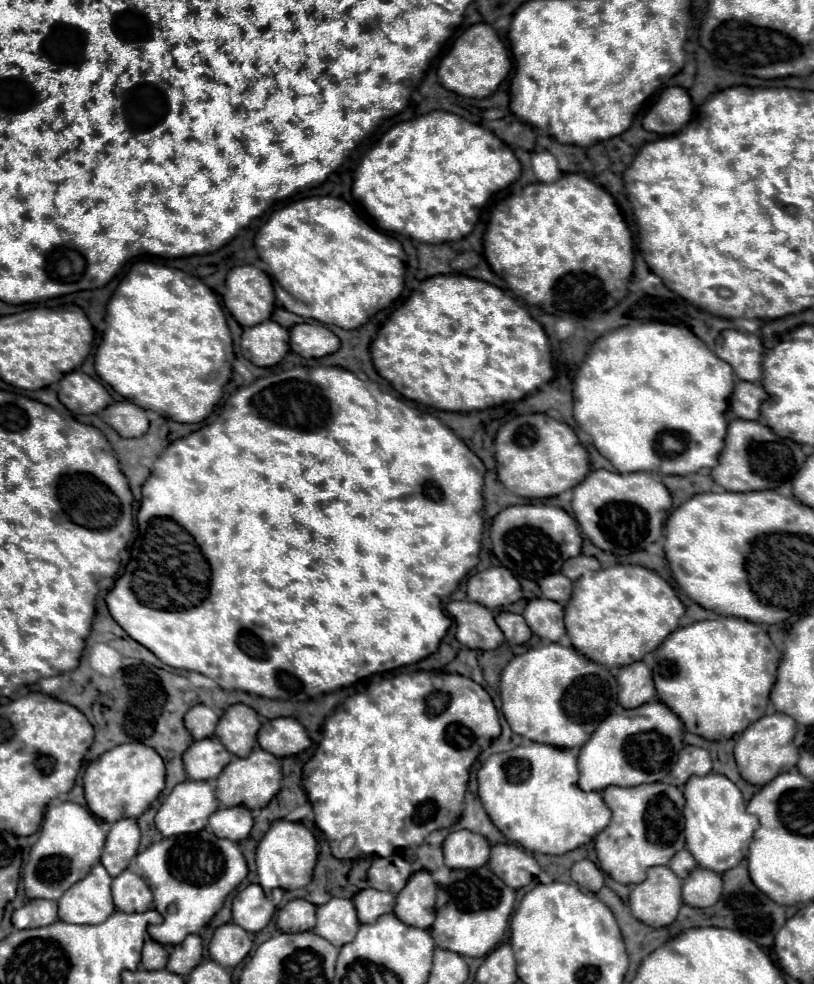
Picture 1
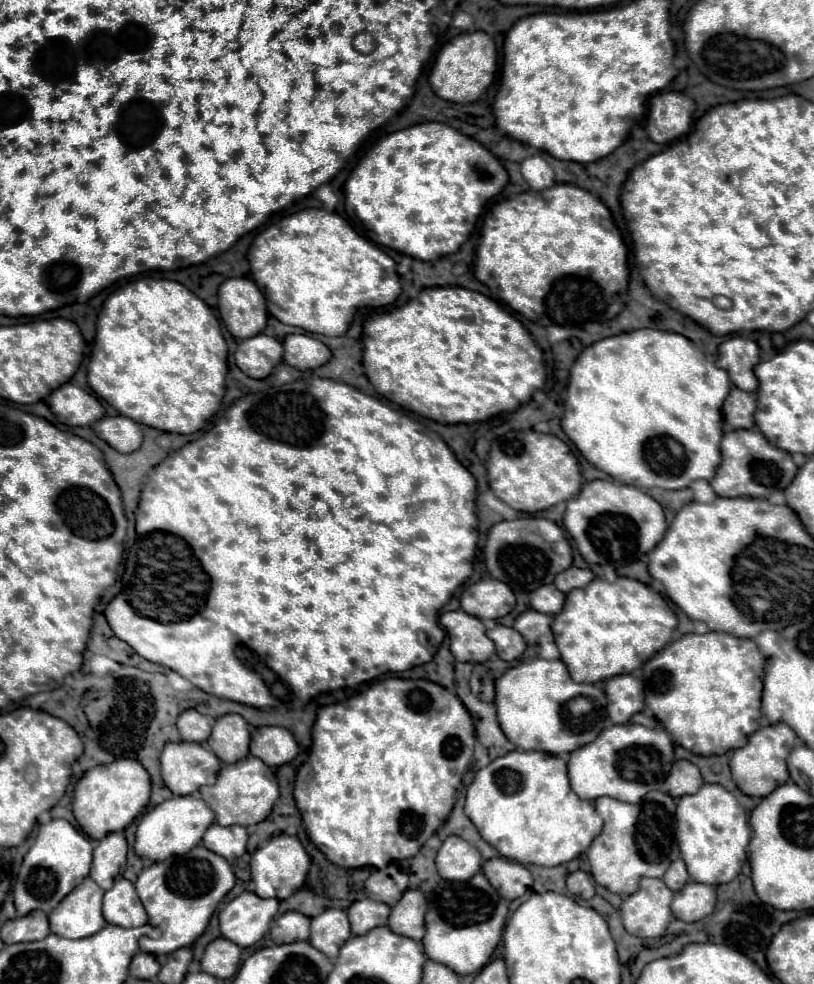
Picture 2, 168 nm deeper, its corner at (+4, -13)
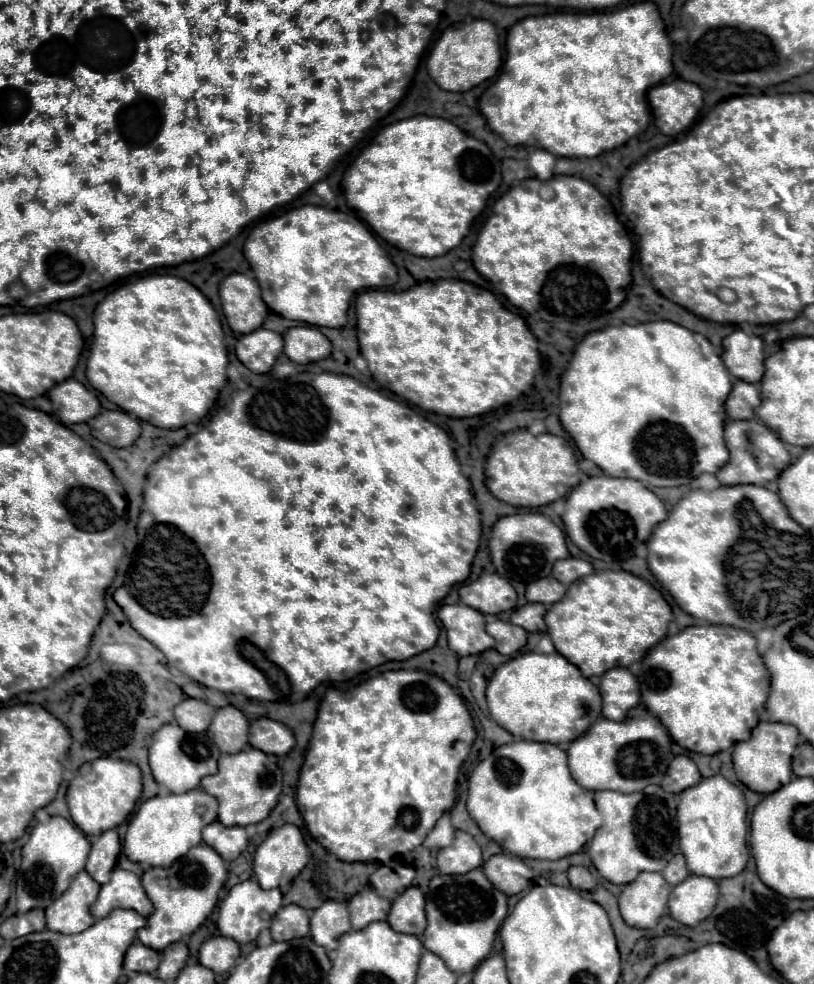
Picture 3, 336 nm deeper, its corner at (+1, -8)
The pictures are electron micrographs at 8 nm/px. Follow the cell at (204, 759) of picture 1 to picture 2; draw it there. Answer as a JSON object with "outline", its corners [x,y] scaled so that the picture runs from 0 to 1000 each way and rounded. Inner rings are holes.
{"outline":[[[206,753],[199,761],[197,786],[214,808],[233,808],[248,798],[263,798],[268,784],[270,771],[248,755]]]}

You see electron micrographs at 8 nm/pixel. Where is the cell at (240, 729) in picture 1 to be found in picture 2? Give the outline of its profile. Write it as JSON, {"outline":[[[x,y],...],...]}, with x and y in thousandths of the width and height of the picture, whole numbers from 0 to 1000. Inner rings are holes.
{"outline":[[[287,725],[268,729],[253,755],[265,765],[265,769],[270,769],[270,773],[290,775],[305,767],[305,735],[300,733],[300,729]]]}

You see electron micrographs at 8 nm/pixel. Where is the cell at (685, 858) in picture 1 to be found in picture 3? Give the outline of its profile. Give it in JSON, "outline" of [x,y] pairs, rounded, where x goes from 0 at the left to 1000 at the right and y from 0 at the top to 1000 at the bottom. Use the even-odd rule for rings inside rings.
{"outline":[[[839,868],[827,870],[827,872],[822,874],[822,878],[819,878],[819,882],[814,884],[814,892],[817,892],[824,900],[837,898],[844,890],[846,890],[846,884],[844,884],[844,878],[842,878]]]}

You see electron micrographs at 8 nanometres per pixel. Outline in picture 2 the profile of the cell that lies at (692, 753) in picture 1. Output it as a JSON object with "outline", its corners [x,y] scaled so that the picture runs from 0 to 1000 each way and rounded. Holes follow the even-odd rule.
{"outline":[[[830,773],[821,786],[821,794],[816,794],[816,804],[823,810],[850,808],[865,798],[860,782],[848,773]]]}

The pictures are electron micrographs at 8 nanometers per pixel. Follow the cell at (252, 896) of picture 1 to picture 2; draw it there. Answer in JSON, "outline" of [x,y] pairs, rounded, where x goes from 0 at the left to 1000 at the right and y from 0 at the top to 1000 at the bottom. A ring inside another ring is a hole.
{"outline":[[[300,905],[268,928],[270,946],[290,960],[307,962],[329,948],[339,928],[339,914],[322,914],[310,905]]]}

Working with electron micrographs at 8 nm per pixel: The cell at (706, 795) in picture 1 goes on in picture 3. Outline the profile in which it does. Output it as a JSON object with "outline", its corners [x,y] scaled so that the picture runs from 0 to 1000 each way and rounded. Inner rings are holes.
{"outline":[[[888,789],[864,791],[856,799],[849,799],[837,805],[834,821],[832,821],[832,835],[834,835],[834,860],[844,874],[844,882],[851,888],[869,890],[876,894],[905,890],[918,874],[918,817],[913,805],[891,793]]]}

